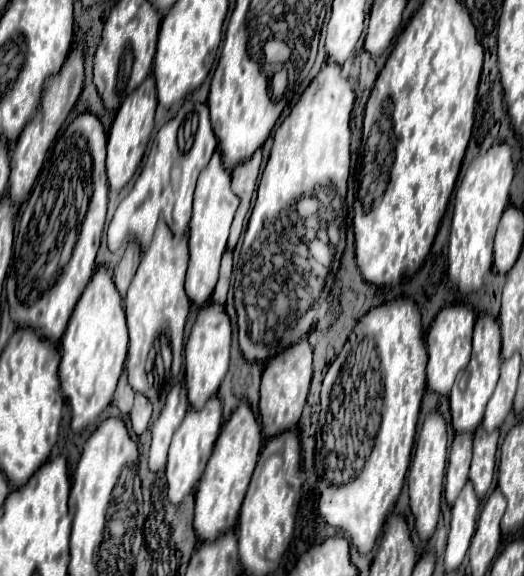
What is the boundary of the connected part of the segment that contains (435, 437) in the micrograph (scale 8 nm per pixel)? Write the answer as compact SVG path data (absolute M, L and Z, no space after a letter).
M439 413L427 415L415 445L415 455L409 467L407 485L411 497L411 513L415 515L415 529L423 541L429 541L435 533L439 513L441 513L441 493L443 493L443 477L447 467L447 425Z

